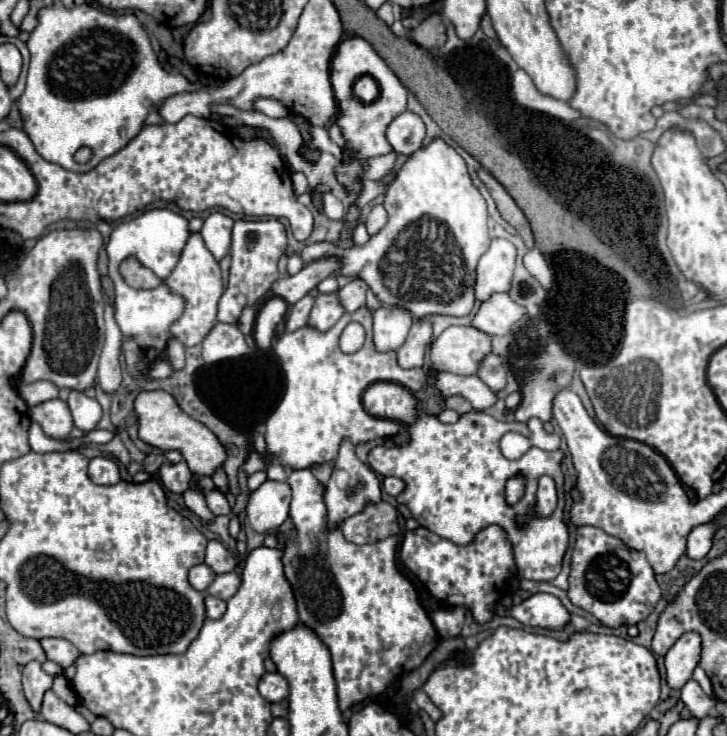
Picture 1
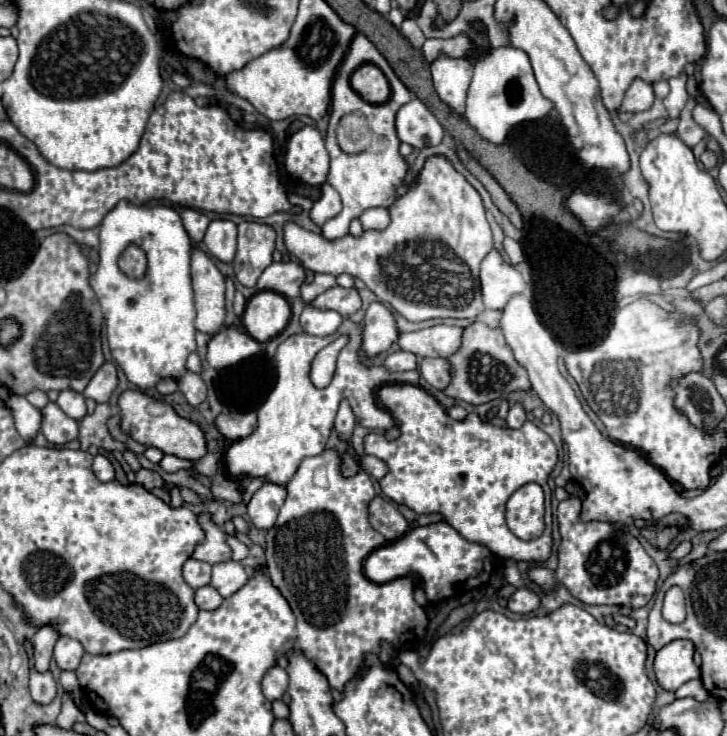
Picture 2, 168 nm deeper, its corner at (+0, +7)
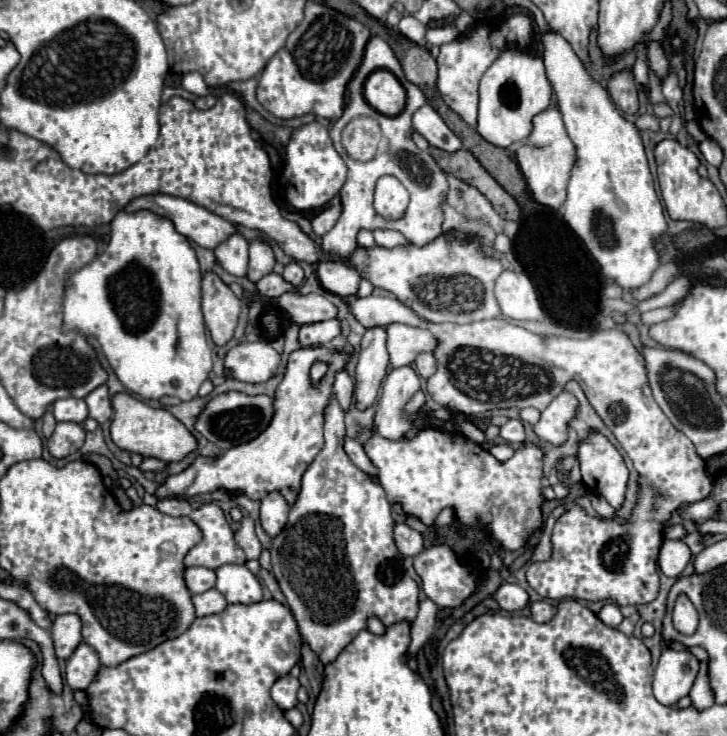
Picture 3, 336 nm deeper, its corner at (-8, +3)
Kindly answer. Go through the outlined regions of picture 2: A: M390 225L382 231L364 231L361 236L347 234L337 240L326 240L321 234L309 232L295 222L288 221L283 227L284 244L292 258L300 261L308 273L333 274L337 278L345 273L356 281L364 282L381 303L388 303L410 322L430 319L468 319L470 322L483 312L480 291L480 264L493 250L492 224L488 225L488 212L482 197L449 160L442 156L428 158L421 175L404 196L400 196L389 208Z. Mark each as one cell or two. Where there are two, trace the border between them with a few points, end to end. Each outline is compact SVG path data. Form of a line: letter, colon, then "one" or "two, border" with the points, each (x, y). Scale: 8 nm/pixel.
A: one

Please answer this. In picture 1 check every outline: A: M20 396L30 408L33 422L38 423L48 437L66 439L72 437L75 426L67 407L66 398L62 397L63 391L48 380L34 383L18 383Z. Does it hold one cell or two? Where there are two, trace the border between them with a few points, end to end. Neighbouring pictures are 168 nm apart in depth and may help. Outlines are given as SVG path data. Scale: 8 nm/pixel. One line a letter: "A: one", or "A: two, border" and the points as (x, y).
A: two, border (60, 396), (48, 398), (30, 408)

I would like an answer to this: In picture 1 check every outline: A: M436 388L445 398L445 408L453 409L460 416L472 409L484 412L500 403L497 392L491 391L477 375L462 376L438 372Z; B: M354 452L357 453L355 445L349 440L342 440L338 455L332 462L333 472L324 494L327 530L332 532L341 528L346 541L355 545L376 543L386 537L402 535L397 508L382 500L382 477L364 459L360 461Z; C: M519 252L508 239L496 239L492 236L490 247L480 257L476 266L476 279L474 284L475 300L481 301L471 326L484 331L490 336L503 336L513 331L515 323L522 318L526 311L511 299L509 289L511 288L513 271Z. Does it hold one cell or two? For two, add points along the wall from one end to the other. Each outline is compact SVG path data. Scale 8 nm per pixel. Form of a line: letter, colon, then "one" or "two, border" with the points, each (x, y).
A: two, border (445, 398), (451, 395), (462, 396), (472, 408)
B: two, border (382, 501), (379, 500), (367, 504), (361, 510), (351, 514), (340, 527)
C: two, border (508, 292), (494, 291), (482, 302)

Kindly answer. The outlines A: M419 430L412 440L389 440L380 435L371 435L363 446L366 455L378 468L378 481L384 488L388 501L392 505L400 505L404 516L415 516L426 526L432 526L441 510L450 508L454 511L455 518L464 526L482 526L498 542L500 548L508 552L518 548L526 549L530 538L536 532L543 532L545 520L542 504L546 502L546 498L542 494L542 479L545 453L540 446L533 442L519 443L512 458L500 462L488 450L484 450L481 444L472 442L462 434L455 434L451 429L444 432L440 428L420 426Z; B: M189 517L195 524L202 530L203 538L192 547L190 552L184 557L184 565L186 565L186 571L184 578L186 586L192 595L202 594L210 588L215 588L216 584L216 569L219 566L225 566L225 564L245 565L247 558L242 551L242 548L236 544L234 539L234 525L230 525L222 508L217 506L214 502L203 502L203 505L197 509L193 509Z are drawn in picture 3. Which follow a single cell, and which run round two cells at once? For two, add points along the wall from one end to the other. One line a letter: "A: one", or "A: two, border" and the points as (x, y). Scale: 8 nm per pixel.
A: one
B: two, border (186, 567), (201, 565), (215, 571)

